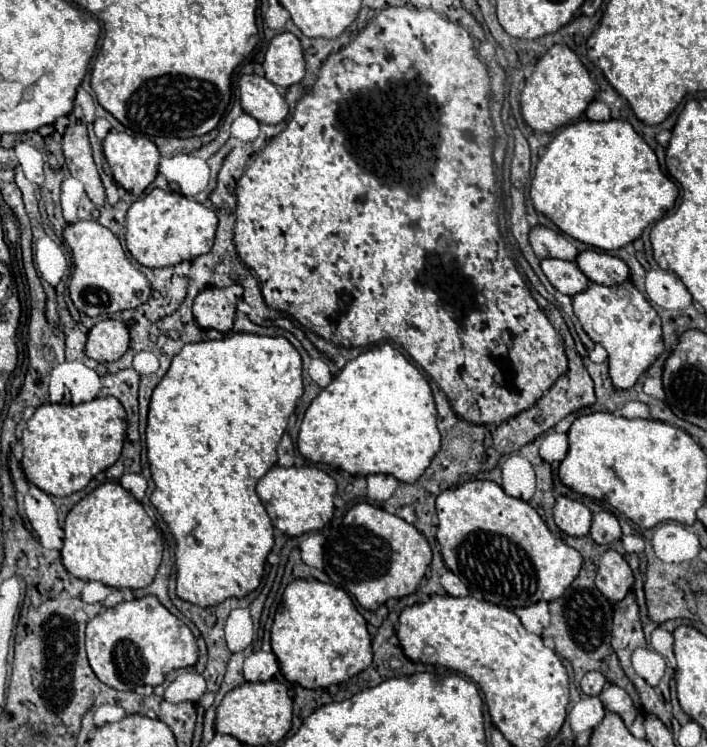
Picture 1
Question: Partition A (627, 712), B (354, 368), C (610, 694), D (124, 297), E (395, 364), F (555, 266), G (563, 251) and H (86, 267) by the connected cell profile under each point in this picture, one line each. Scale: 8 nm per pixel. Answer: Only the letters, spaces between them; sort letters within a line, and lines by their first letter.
A C
B E
D H
F
G

